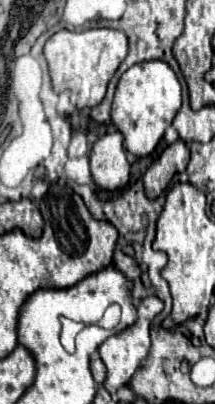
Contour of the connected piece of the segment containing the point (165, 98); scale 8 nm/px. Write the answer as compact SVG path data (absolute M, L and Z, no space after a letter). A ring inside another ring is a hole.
M162 60L138 62L118 80L112 100L112 122L124 134L124 148L136 156L148 156L158 146L182 104L182 88L174 70Z

